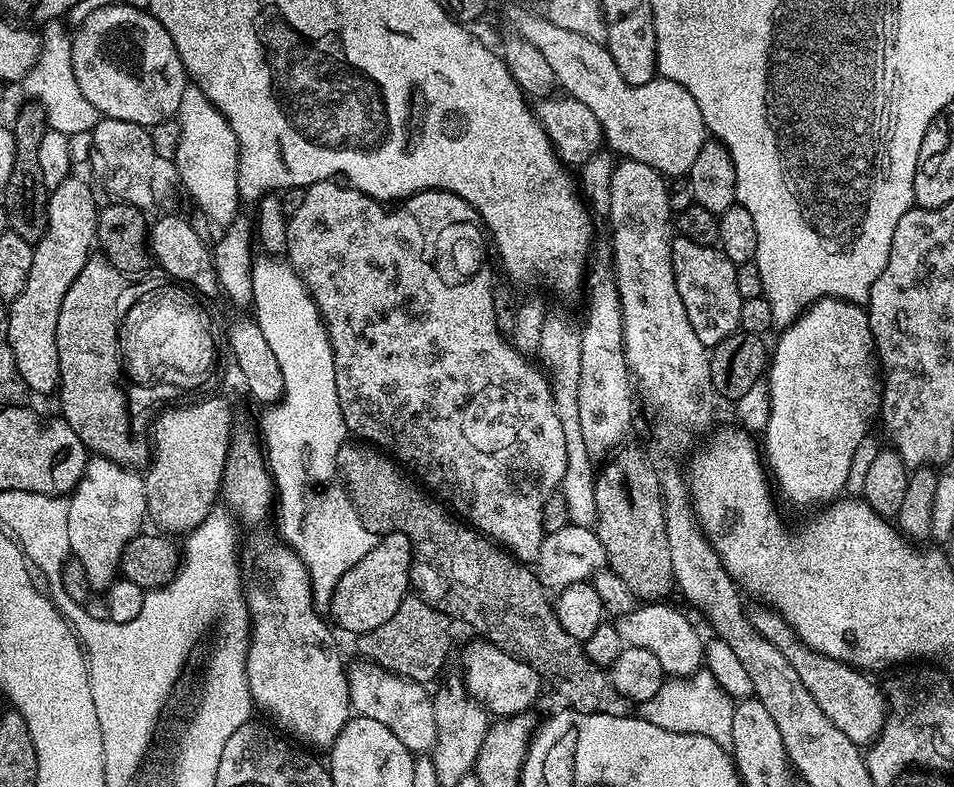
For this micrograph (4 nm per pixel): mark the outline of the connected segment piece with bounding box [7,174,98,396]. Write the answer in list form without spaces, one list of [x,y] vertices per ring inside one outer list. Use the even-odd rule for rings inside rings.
[[[79,175],[67,176],[48,194],[48,225],[46,234],[33,247],[33,261],[26,286],[8,305],[8,337],[14,350],[14,366],[22,374],[29,393],[48,396],[60,387],[58,362],[58,310],[62,298],[70,290],[70,282],[78,278],[78,270],[86,266],[90,255],[88,247],[95,245],[98,203],[92,193],[93,185],[79,180]],[[92,187],[92,188],[91,188]]]

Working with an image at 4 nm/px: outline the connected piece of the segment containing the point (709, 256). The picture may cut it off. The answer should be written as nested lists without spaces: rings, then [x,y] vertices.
[[[681,235],[672,241],[672,265],[678,294],[682,294],[682,306],[686,306],[686,318],[690,318],[694,334],[698,334],[698,342],[711,350],[740,326],[744,300],[738,294],[736,265],[730,258],[726,258],[719,247],[699,244]]]

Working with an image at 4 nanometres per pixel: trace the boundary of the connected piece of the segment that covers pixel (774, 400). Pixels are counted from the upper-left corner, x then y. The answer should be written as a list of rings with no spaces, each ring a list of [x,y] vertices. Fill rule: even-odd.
[[[828,296],[825,300],[816,300],[808,305],[803,312],[797,316],[794,323],[779,333],[776,340],[776,348],[771,349],[770,363],[766,369],[766,383],[768,386],[768,401],[770,402],[770,414],[762,433],[762,459],[770,473],[771,483],[775,491],[780,492],[796,508],[812,508],[817,506],[827,506],[841,495],[840,492],[848,484],[848,475],[852,472],[852,459],[856,456],[856,451],[860,448],[860,443],[868,436],[868,427],[872,424],[872,419],[877,419],[880,410],[880,397],[882,395],[882,380],[878,375],[878,361],[876,359],[876,349],[872,342],[872,331],[868,321],[868,313],[859,304],[852,304],[848,300],[835,300],[833,296]]]

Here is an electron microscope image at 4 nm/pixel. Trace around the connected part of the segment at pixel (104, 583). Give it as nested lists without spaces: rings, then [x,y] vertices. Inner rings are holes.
[[[93,455],[86,470],[78,482],[76,491],[67,497],[68,525],[70,526],[71,555],[86,569],[89,589],[107,590],[120,576],[120,559],[122,550],[130,538],[141,535],[143,524],[146,524],[148,507],[144,493],[144,478],[139,471],[115,464],[104,456]]]

